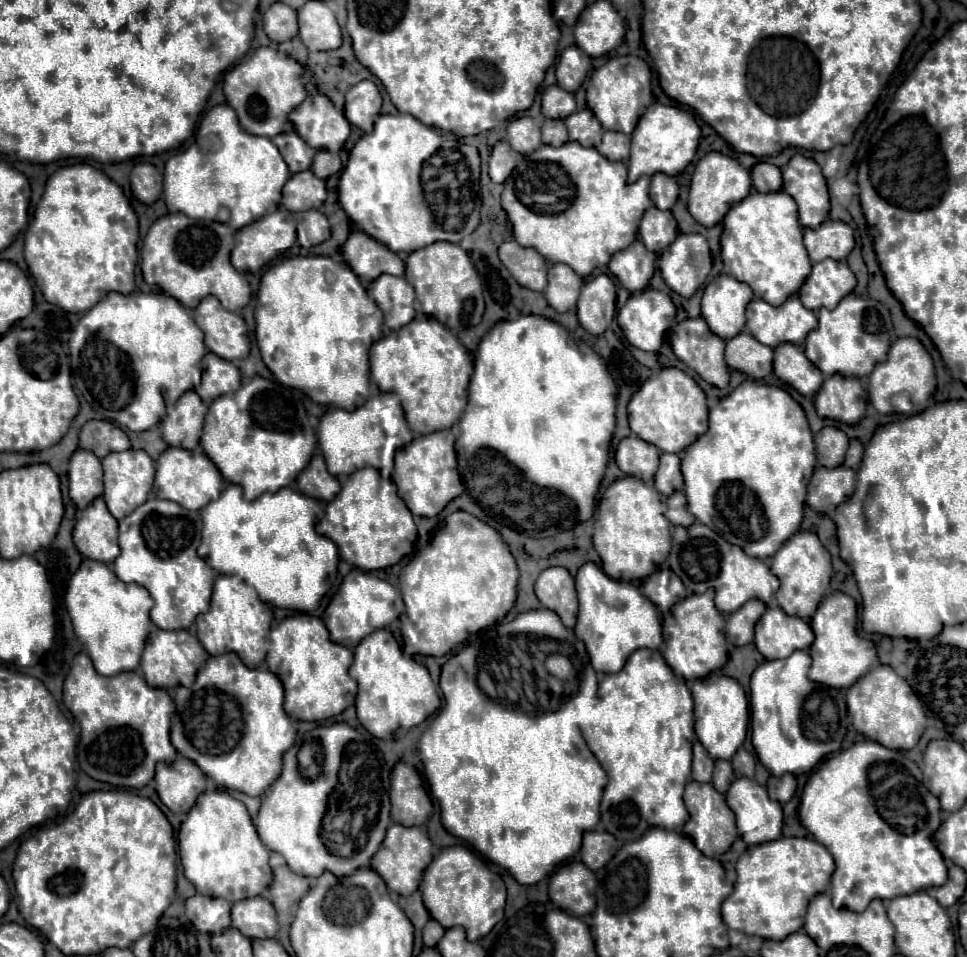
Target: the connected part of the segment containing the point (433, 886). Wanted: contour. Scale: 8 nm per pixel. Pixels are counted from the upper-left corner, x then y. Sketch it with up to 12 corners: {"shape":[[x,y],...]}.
{"shape":[[445,847],[419,891],[469,941],[501,921],[503,879],[471,849]]}

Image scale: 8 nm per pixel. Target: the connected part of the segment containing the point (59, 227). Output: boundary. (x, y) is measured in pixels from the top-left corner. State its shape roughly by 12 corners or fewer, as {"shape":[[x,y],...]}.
{"shape":[[61,167],[25,231],[43,297],[135,289],[139,225],[101,169]]}

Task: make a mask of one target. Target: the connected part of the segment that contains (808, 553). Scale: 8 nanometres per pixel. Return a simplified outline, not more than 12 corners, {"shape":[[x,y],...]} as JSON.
{"shape":[[815,533],[775,555],[779,607],[809,619],[829,589],[831,555]]}

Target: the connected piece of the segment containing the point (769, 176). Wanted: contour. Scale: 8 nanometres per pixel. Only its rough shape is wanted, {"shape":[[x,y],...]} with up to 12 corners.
{"shape":[[757,163],[751,179],[759,193],[781,189],[781,169]]}

